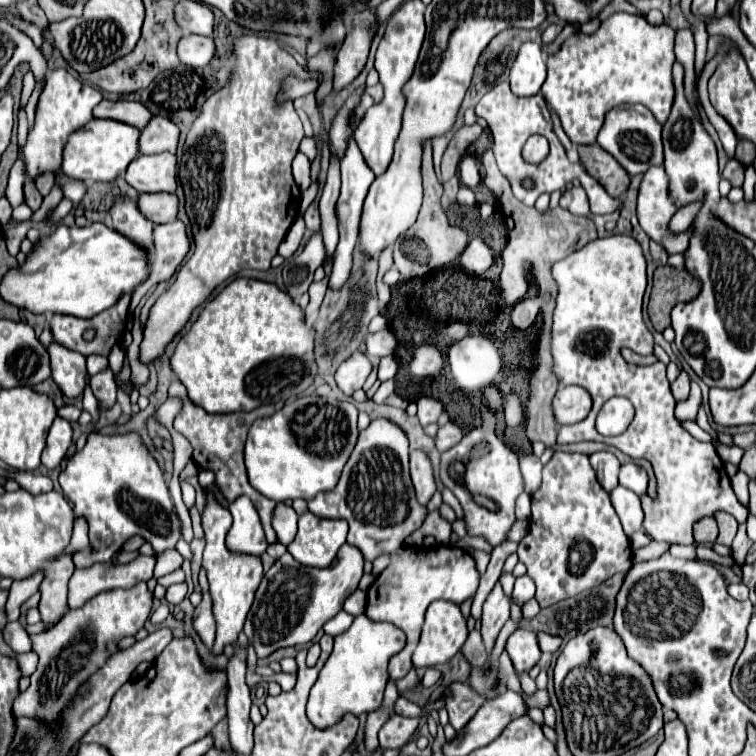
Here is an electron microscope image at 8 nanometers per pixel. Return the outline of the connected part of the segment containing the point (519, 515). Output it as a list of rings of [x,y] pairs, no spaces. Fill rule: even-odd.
[[[522,493],[517,501],[515,507],[515,514],[517,520],[528,520],[531,514],[531,495]]]

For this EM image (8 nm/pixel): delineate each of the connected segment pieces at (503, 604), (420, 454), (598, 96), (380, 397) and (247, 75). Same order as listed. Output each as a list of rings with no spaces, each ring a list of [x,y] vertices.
[[[497,582],[493,592],[483,604],[483,616],[481,616],[481,636],[485,650],[491,654],[495,648],[495,640],[499,636],[499,630],[509,620],[509,598],[503,594],[501,584]]]
[[[411,450],[411,478],[419,498],[419,504],[427,504],[437,490],[433,464],[423,450]]]
[[[617,12],[603,20],[595,34],[587,36],[577,32],[557,54],[549,56],[549,72],[541,94],[559,114],[563,130],[575,144],[593,144],[601,130],[605,112],[619,104],[643,104],[661,124],[665,124],[675,98],[671,76],[675,64],[673,48],[675,30],[671,26],[654,26],[643,16]]]
[[[387,380],[387,382],[383,382],[383,384],[379,386],[379,390],[375,392],[373,402],[375,402],[375,404],[385,404],[385,400],[387,400],[393,392],[395,392],[395,380]]]
[[[239,36],[235,40],[235,56],[237,64],[233,68],[231,82],[205,102],[199,118],[187,134],[185,146],[177,154],[179,180],[185,188],[185,206],[191,218],[195,252],[181,266],[175,284],[157,298],[149,312],[139,346],[139,362],[143,364],[151,364],[165,354],[165,348],[185,328],[193,310],[201,306],[221,282],[245,268],[269,270],[283,236],[297,218],[297,190],[291,174],[291,162],[299,152],[299,142],[305,134],[293,108],[293,100],[279,102],[277,98],[285,78],[297,76],[303,80],[317,80],[319,72],[307,72],[291,54],[281,50],[277,42],[259,36]]]

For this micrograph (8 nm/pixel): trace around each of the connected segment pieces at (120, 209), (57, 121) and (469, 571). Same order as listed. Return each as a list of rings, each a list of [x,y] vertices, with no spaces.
[[[117,196],[113,200],[113,206],[109,210],[113,218],[113,228],[127,234],[133,242],[139,242],[141,246],[147,246],[151,250],[153,246],[153,222],[147,220],[141,210],[137,208],[135,200],[129,200],[127,196]]]
[[[53,70],[47,76],[47,84],[45,90],[39,98],[37,104],[37,114],[35,114],[35,122],[33,128],[27,134],[25,146],[21,148],[21,156],[15,160],[11,172],[9,172],[9,184],[5,190],[5,198],[9,200],[11,206],[19,206],[25,202],[23,196],[23,182],[25,178],[35,180],[39,174],[43,172],[59,172],[61,170],[61,162],[63,162],[63,148],[67,144],[69,134],[77,132],[81,126],[85,126],[89,120],[93,120],[93,108],[103,100],[101,92],[85,82],[81,82],[79,78],[75,78],[71,72],[67,70]]]
[[[443,544],[433,548],[401,546],[395,552],[391,552],[389,566],[375,578],[375,582],[367,590],[367,608],[365,608],[365,616],[369,620],[389,622],[407,634],[405,648],[389,660],[387,668],[389,680],[397,682],[405,678],[407,672],[413,668],[411,656],[419,644],[427,606],[437,598],[461,604],[463,600],[471,598],[477,592],[477,586],[479,586],[479,572],[475,568],[475,562],[465,550],[457,546],[443,546]]]

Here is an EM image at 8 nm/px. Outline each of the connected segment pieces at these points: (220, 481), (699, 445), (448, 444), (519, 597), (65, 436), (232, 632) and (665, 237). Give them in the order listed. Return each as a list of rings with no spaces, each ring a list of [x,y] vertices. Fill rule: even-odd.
[[[173,380],[173,384],[169,386],[169,396],[181,396],[183,398],[183,410],[179,412],[179,416],[175,418],[173,422],[173,428],[177,432],[181,432],[189,444],[193,446],[193,462],[203,468],[203,470],[213,470],[215,472],[215,482],[217,486],[221,488],[223,496],[233,502],[237,496],[241,494],[247,494],[253,502],[253,506],[257,508],[261,520],[263,520],[263,526],[265,526],[265,534],[267,534],[267,540],[269,544],[277,542],[275,538],[275,532],[271,528],[271,512],[275,508],[275,500],[269,500],[265,498],[263,494],[259,494],[251,484],[249,484],[249,478],[247,478],[247,468],[245,468],[245,460],[243,460],[243,450],[245,450],[245,438],[247,438],[247,432],[251,428],[251,424],[259,418],[259,410],[257,412],[243,412],[243,414],[209,414],[205,412],[201,406],[197,406],[195,402],[189,400],[187,396],[187,388],[179,382],[179,380]]]
[[[625,234],[597,238],[553,266],[553,278],[559,284],[557,308],[553,312],[555,374],[563,384],[585,386],[585,390],[593,396],[589,418],[561,426],[557,432],[557,444],[595,440],[615,446],[627,456],[647,458],[657,476],[657,500],[651,500],[649,496],[641,498],[645,534],[653,540],[691,544],[691,528],[699,518],[725,510],[735,516],[737,522],[746,522],[748,510],[737,502],[713,444],[695,440],[673,416],[675,398],[669,390],[665,374],[667,366],[627,364],[619,352],[619,348],[627,346],[641,356],[653,354],[653,334],[645,326],[641,314],[641,302],[647,286],[645,268],[647,262],[639,242]],[[609,396],[625,396],[635,406],[631,426],[615,438],[601,436],[595,430],[595,416]]]
[[[447,422],[445,426],[441,426],[441,428],[439,428],[439,432],[437,432],[437,436],[435,436],[437,450],[439,450],[439,452],[445,452],[445,450],[453,448],[453,446],[455,446],[455,442],[459,442],[463,436],[465,436],[465,432],[463,432],[457,424]]]
[[[521,576],[515,580],[515,590],[513,590],[513,598],[515,602],[521,606],[523,602],[527,602],[529,598],[535,596],[535,582],[531,576]]]
[[[57,416],[57,418],[53,420],[53,426],[51,426],[49,436],[47,436],[47,446],[45,446],[43,456],[41,456],[41,462],[43,462],[45,468],[55,468],[55,466],[59,466],[59,462],[61,462],[63,456],[67,454],[69,446],[73,444],[71,436],[73,436],[71,424],[69,424],[65,418]]]
[[[207,492],[205,496],[205,510],[201,514],[203,520],[203,532],[205,532],[205,552],[203,552],[203,566],[207,570],[209,578],[209,592],[213,598],[213,614],[217,618],[217,638],[213,644],[213,652],[221,654],[225,644],[235,644],[239,632],[243,630],[245,616],[253,604],[255,590],[261,582],[263,568],[261,568],[261,558],[253,554],[241,554],[241,552],[231,552],[227,548],[227,530],[231,528],[231,514],[227,508],[223,508],[213,492]]]
[[[653,166],[643,176],[643,182],[641,182],[641,188],[639,188],[639,198],[637,198],[637,218],[639,218],[639,224],[641,224],[641,228],[645,230],[645,234],[651,240],[655,240],[657,244],[661,244],[665,248],[667,254],[685,254],[693,234],[691,234],[691,228],[681,232],[681,234],[673,234],[669,230],[669,220],[671,220],[671,216],[675,212],[677,212],[677,204],[669,196],[669,178],[667,178],[663,168]]]

